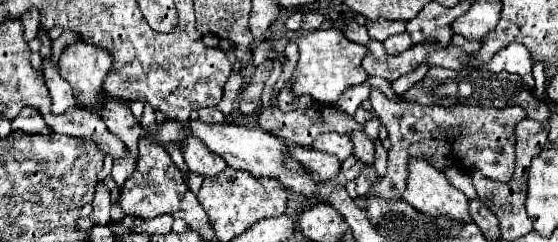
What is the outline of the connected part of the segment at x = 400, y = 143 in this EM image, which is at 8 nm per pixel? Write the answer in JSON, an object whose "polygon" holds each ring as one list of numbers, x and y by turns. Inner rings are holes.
{"polygon":[[374,89,370,95,374,115,388,129,392,149,388,151,388,169,368,191,368,195,384,199,402,199,408,179,406,159,424,159,432,167,444,171,446,167,456,167,464,173,478,169,482,177,508,183,514,173,514,145,516,145,516,125,526,117,520,105,510,107,478,107,478,105,452,105,452,107,424,107,418,103,392,101,382,91]]}

